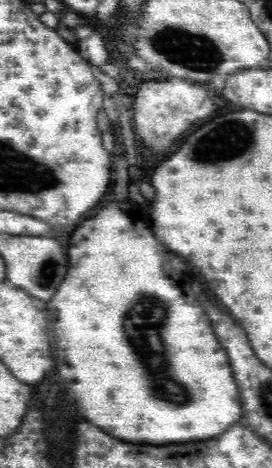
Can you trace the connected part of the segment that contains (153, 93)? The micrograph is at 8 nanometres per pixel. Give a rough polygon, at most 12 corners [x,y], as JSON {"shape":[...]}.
{"shape":[[144,81],[134,131],[154,157],[172,153],[216,111],[204,85]]}

